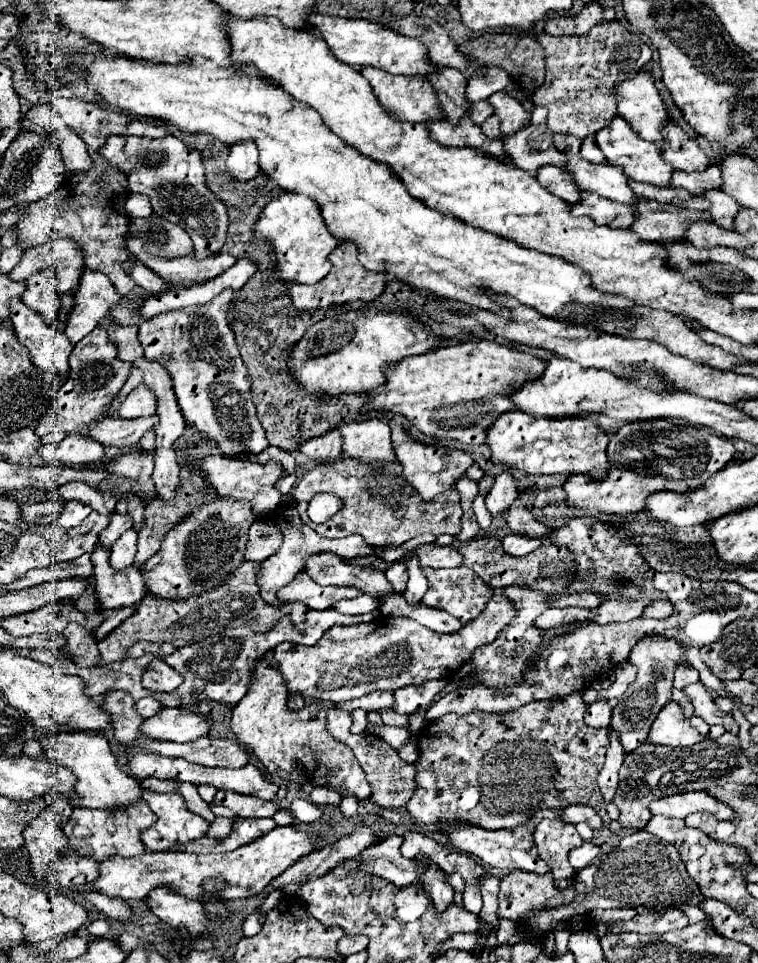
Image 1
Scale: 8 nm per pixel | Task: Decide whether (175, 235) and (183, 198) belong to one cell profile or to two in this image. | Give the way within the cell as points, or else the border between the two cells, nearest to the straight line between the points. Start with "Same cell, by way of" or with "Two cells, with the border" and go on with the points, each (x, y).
Two cells, with the border (154, 213), (164, 216), (165, 220), (173, 222), (173, 224), (178, 224), (187, 232), (193, 241), (195, 256), (198, 259), (205, 259), (220, 253)

